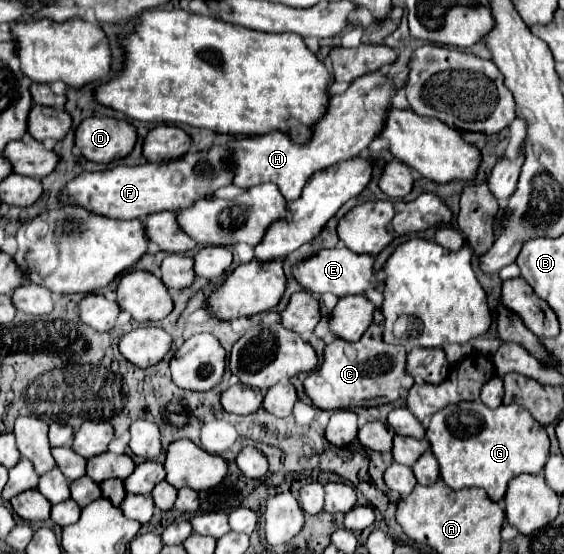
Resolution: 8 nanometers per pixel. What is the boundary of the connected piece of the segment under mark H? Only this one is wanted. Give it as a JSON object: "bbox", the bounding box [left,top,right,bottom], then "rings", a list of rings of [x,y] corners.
{"bbox":[231,71,399,201],"rings":[[[373,71],[367,73],[359,79],[355,79],[351,83],[351,87],[341,93],[341,95],[333,95],[327,107],[327,115],[323,115],[323,119],[315,125],[313,129],[313,139],[309,145],[295,145],[287,139],[287,135],[283,135],[281,131],[271,131],[267,135],[259,135],[259,137],[243,137],[239,141],[235,141],[231,145],[231,163],[235,163],[235,185],[239,187],[253,187],[259,183],[275,183],[279,187],[279,191],[283,193],[283,197],[287,201],[295,201],[301,197],[301,191],[307,183],[307,179],[315,173],[321,171],[329,165],[335,165],[337,161],[345,161],[345,159],[353,159],[357,155],[361,155],[369,143],[383,131],[385,127],[385,119],[387,119],[387,111],[393,107],[391,99],[397,95],[399,87],[391,81],[391,77],[387,77],[383,71]]]}

